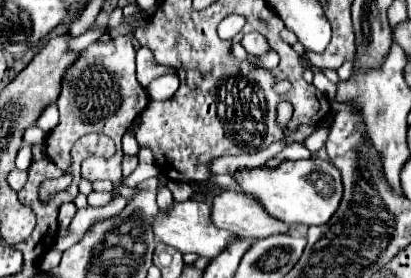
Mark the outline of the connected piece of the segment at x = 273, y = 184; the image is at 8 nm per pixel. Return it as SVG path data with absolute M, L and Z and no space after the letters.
M299 159L299 161L283 161L279 167L241 167L231 173L243 193L261 201L261 207L273 215L273 219L281 219L283 223L303 223L303 225L323 225L331 219L335 209L339 207L343 185L337 167L323 159Z

